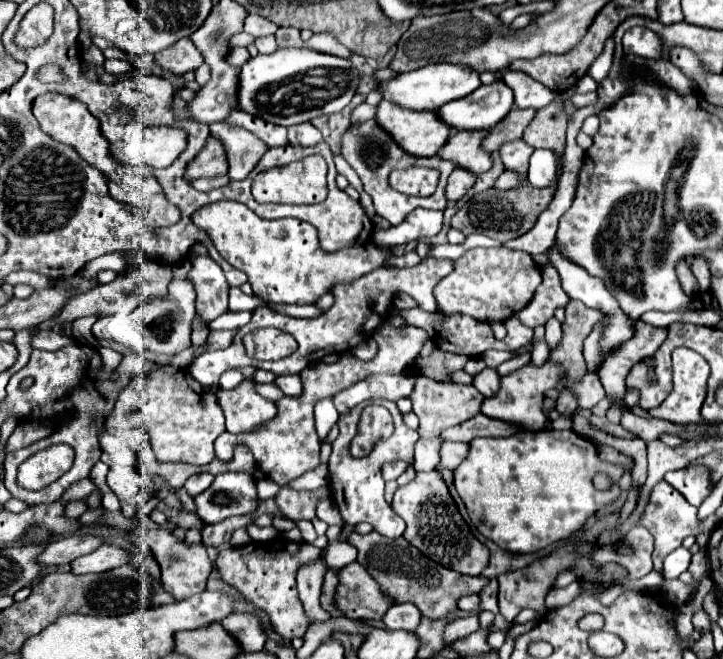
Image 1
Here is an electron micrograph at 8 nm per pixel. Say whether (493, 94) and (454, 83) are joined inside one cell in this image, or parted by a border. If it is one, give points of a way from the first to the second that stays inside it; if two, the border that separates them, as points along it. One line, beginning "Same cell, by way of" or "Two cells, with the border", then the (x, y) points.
Two cells, with the border (438, 111), (441, 106), (472, 94), (482, 85)

